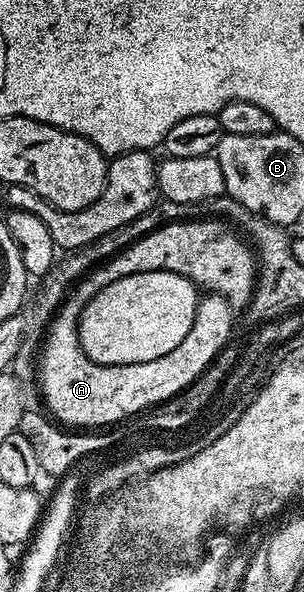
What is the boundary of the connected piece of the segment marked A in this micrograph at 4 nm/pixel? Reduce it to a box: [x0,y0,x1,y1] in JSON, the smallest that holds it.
[38,222,234,428]

